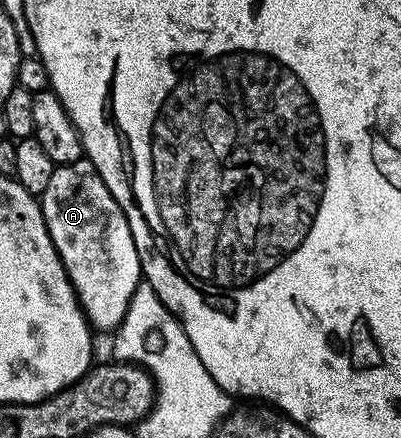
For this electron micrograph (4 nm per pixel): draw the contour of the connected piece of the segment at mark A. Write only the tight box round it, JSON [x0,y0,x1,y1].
[41,159,143,330]

